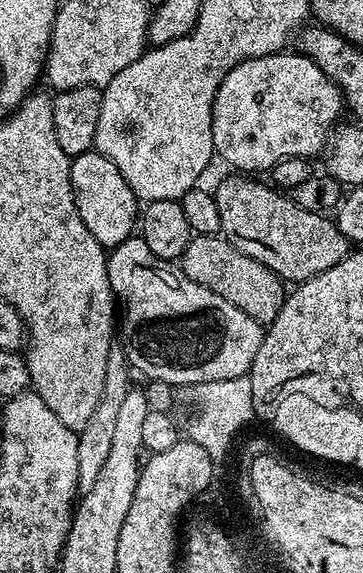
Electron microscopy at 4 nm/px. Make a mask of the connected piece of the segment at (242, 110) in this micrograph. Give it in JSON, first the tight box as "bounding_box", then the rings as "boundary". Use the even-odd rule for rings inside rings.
{"bounding_box":[213,50,345,174],"boundary":[[[284,50],[274,52],[268,56],[261,58],[249,58],[245,62],[241,62],[237,66],[233,66],[233,70],[229,70],[229,74],[225,74],[225,78],[221,82],[221,86],[215,95],[213,104],[213,146],[215,147],[215,156],[223,159],[225,163],[232,164],[232,169],[238,170],[243,174],[263,174],[271,169],[277,162],[281,162],[285,158],[297,158],[298,156],[306,156],[315,158],[315,155],[322,153],[328,147],[329,137],[332,135],[333,129],[340,123],[339,115],[345,112],[345,97],[333,81],[327,77],[321,70],[321,66],[317,66],[314,60],[300,54],[298,51]]]}

